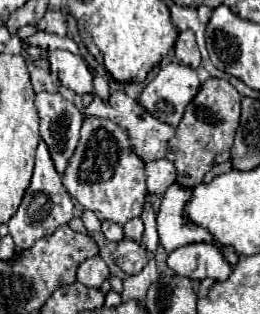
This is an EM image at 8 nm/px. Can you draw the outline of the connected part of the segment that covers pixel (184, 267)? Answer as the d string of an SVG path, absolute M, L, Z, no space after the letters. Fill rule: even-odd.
M187 244L169 254L167 266L189 280L213 278L217 282L227 280L231 264L225 262L221 250L215 244Z

